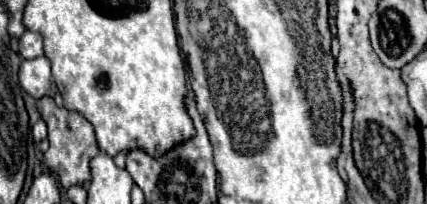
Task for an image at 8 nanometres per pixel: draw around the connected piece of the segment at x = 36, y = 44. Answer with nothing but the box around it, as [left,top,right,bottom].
[20,30,44,60]

